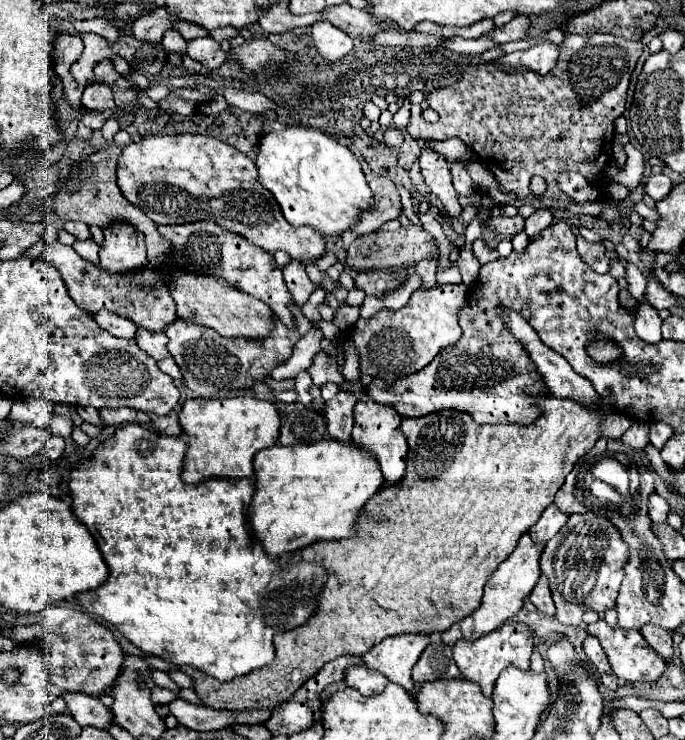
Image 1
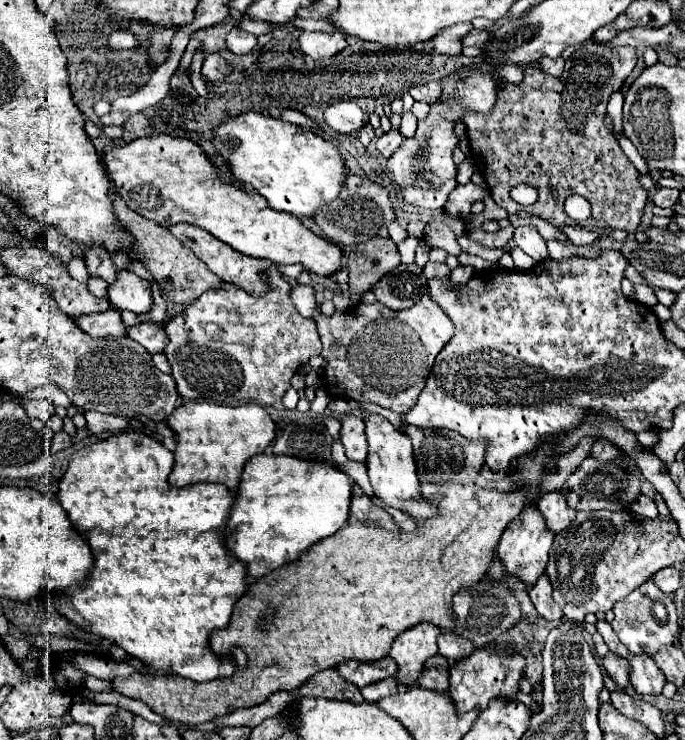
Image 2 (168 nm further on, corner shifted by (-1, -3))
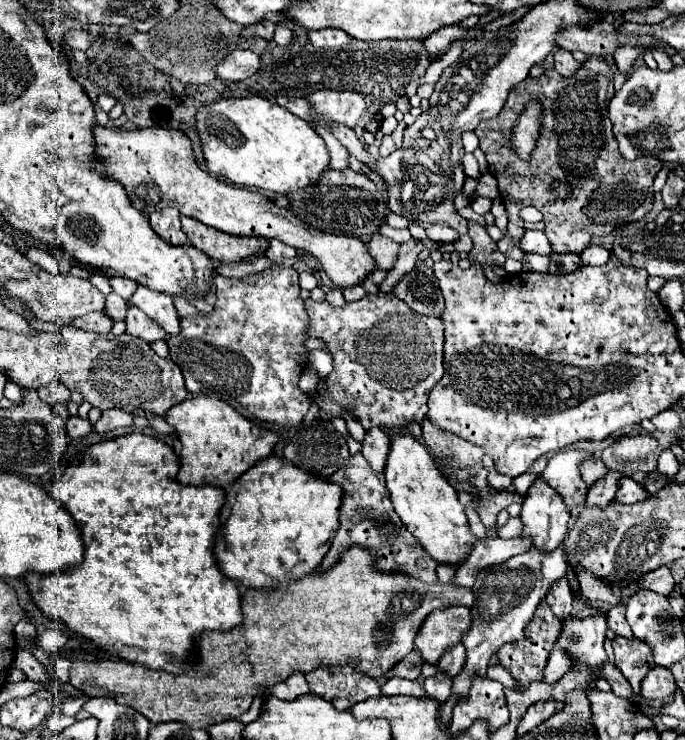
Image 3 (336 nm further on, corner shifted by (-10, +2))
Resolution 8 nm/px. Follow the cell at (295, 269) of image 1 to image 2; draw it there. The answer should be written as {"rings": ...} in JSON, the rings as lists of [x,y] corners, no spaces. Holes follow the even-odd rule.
{"rings":[[[305,284],[293,286],[291,300],[299,314],[313,318],[321,336],[321,356],[327,362],[323,368],[323,388],[331,398],[351,398],[357,402],[375,402],[397,414],[411,410],[425,388],[431,366],[441,348],[455,332],[453,322],[427,298],[427,294],[407,310],[389,310],[387,306],[363,304],[347,312],[325,316],[317,310],[315,290]]]}

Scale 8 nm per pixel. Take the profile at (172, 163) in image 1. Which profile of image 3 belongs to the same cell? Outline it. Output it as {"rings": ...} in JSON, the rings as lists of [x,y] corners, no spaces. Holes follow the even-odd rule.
{"rings":[[[96,125],[94,137],[96,155],[104,161],[108,177],[124,185],[132,205],[146,217],[154,211],[174,207],[180,211],[180,215],[198,219],[204,225],[230,235],[280,239],[290,247],[314,255],[320,261],[326,275],[340,287],[358,285],[370,271],[374,271],[374,261],[368,255],[366,245],[358,237],[322,233],[318,229],[308,227],[290,209],[278,207],[274,201],[260,195],[258,191],[222,185],[220,179],[200,169],[194,157],[190,137],[186,137],[178,129],[170,131],[162,127],[152,127],[140,131],[126,131]]]}

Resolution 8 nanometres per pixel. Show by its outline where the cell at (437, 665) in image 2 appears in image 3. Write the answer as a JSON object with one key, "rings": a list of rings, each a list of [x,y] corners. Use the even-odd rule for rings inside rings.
{"rings":[[[436,673],[432,677],[424,679],[424,689],[428,693],[428,697],[434,697],[436,701],[448,701],[450,693],[452,693],[452,677],[444,675],[444,673]]]}

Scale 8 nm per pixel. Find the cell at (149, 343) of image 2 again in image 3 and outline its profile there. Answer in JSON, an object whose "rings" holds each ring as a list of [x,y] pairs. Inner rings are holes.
{"rings":[[[132,305],[128,307],[128,315],[126,315],[126,333],[140,337],[148,343],[168,337],[168,333],[164,333],[164,329],[160,329],[160,325],[156,325],[148,315],[140,313],[140,309],[136,309]]]}

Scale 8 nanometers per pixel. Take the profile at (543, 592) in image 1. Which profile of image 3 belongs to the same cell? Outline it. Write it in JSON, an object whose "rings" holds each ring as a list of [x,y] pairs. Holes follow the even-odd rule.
{"rings":[[[562,577],[560,581],[556,581],[556,585],[552,585],[552,589],[546,593],[546,603],[552,609],[552,613],[556,617],[560,617],[562,621],[570,615],[572,611],[572,589],[566,577]]]}

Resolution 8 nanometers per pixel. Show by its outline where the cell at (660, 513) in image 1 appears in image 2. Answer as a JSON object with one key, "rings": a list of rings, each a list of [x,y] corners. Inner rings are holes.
{"rings":[[[639,494],[637,500],[629,504],[629,510],[635,512],[635,514],[643,514],[643,516],[647,516],[647,518],[657,518],[657,516],[659,516],[655,502],[653,502],[649,496],[645,496],[645,494]]]}

